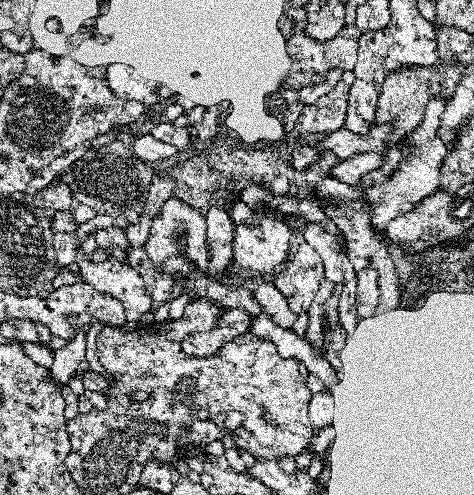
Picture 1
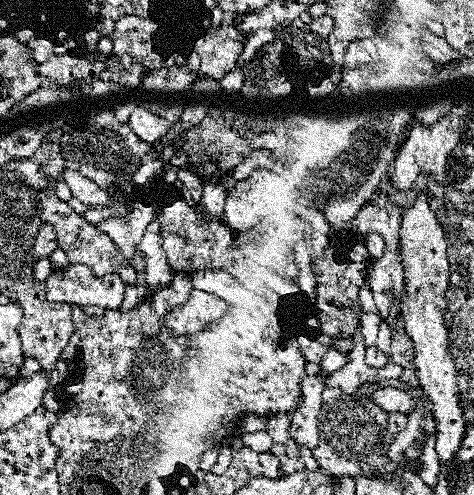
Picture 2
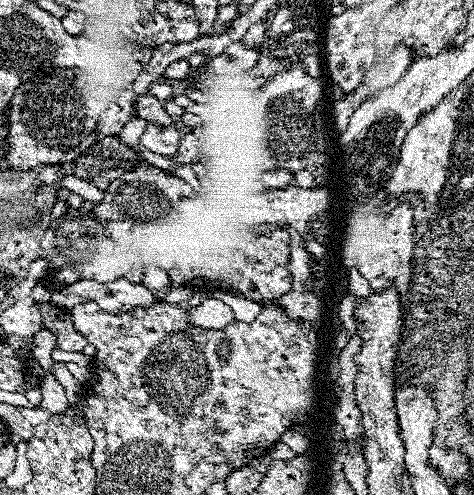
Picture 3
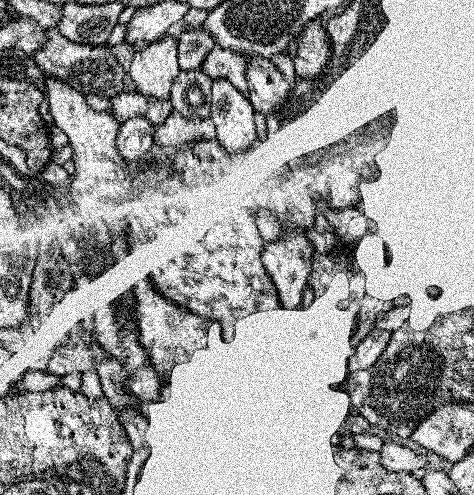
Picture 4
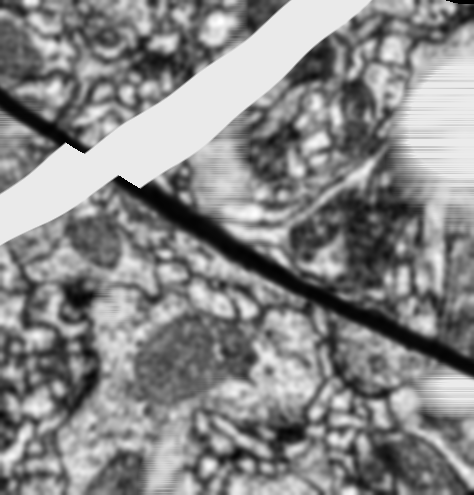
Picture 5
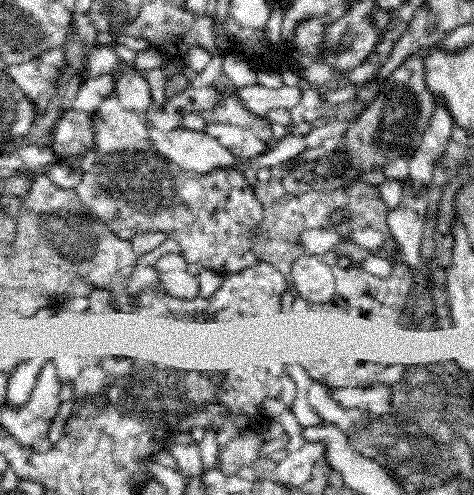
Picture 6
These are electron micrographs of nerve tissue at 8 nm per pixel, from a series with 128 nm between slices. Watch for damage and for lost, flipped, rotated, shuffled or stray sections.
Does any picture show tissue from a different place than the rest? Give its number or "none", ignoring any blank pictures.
4

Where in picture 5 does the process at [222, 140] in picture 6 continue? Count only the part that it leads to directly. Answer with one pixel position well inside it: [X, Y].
[247, 211]

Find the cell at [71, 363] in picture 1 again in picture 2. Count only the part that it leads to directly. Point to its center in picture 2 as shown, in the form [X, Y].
[1, 414]

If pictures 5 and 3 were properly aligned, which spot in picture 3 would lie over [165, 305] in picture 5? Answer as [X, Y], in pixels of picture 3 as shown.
[152, 315]

